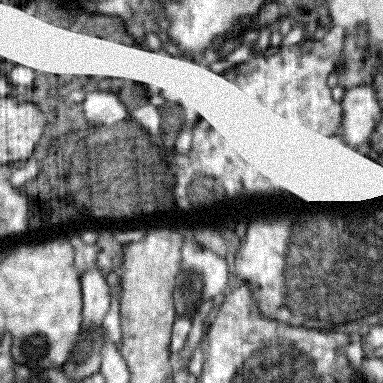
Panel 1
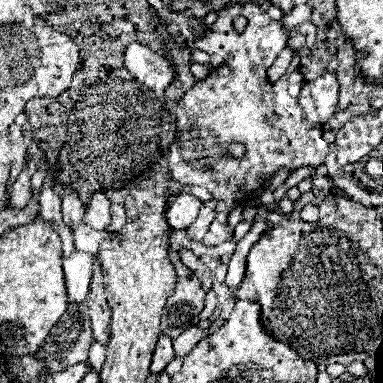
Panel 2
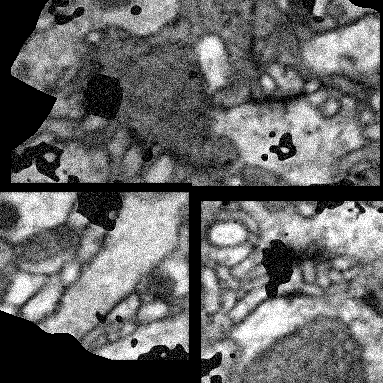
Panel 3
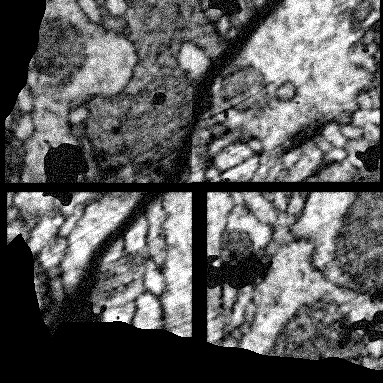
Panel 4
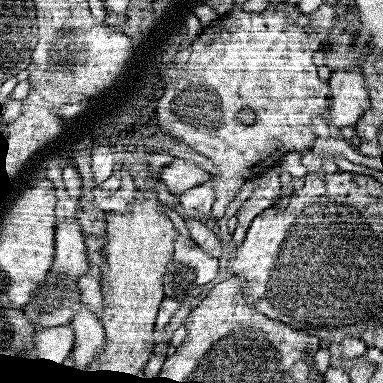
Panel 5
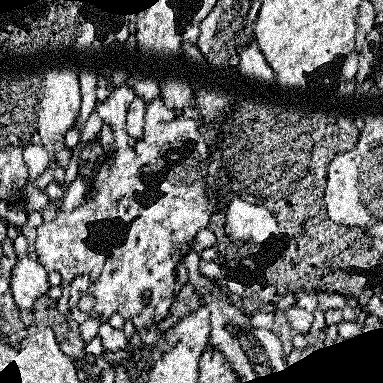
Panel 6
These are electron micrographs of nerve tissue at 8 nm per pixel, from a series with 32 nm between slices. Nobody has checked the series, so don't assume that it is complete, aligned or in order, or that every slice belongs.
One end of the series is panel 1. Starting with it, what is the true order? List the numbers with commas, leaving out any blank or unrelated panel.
1, 5, 4, 3, 2, 6

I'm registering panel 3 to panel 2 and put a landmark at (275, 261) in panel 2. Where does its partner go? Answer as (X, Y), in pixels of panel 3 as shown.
(281, 323)

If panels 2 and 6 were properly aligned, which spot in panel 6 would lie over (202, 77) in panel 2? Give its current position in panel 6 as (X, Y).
(200, 232)

